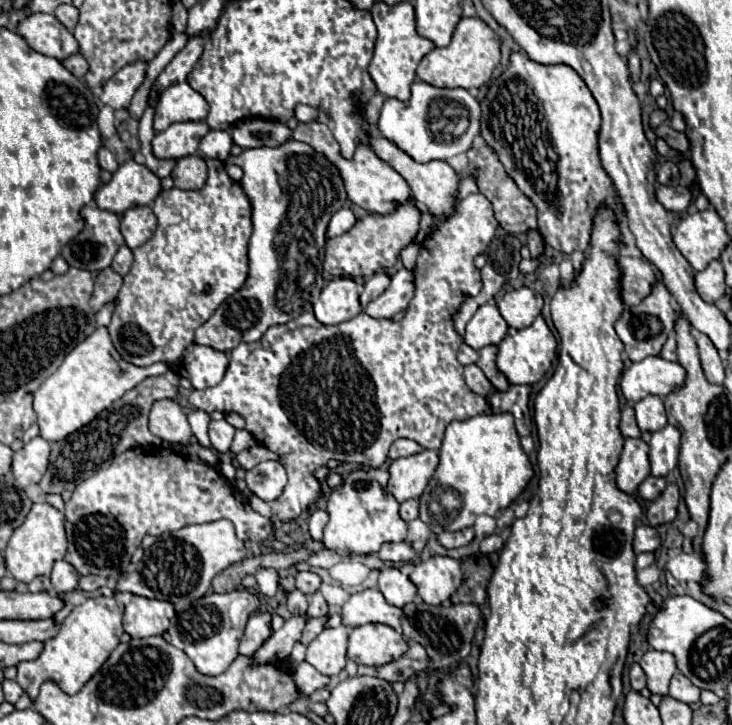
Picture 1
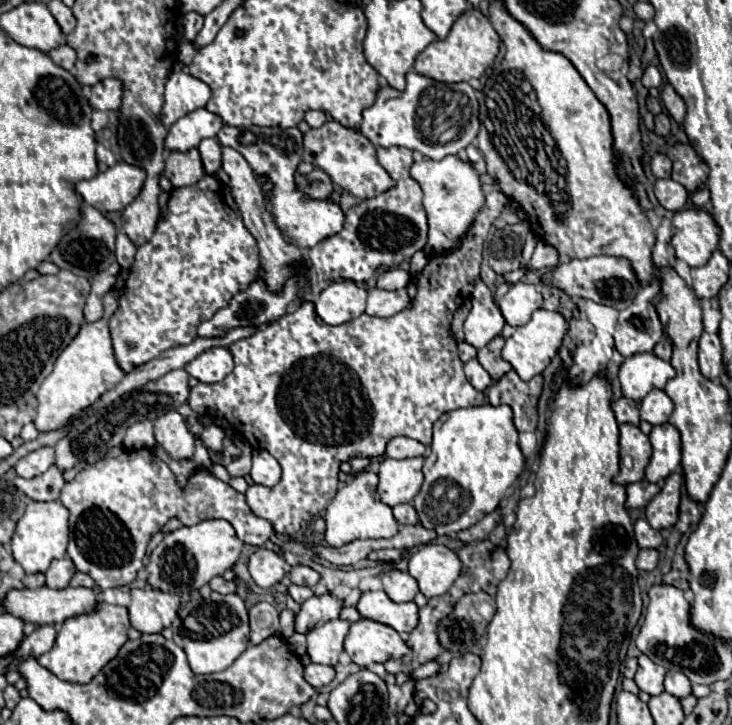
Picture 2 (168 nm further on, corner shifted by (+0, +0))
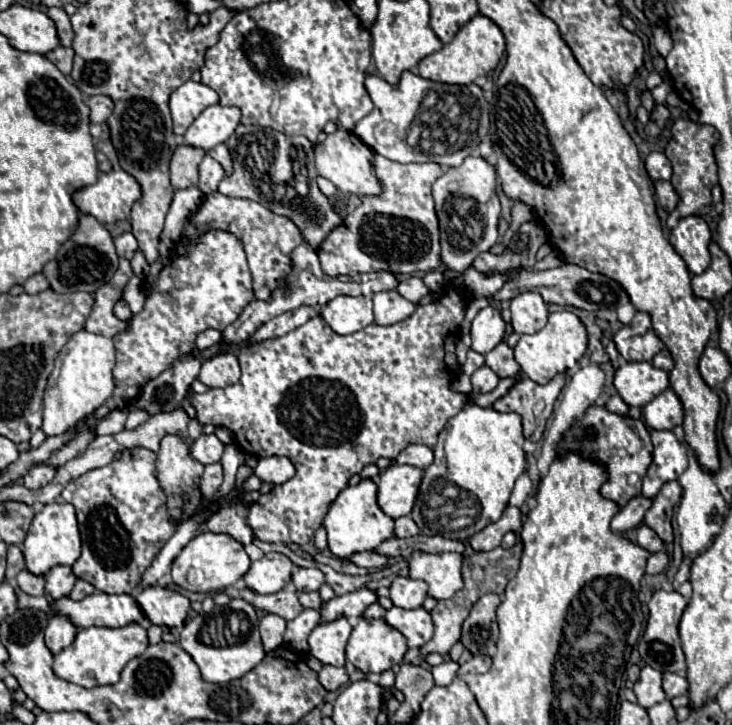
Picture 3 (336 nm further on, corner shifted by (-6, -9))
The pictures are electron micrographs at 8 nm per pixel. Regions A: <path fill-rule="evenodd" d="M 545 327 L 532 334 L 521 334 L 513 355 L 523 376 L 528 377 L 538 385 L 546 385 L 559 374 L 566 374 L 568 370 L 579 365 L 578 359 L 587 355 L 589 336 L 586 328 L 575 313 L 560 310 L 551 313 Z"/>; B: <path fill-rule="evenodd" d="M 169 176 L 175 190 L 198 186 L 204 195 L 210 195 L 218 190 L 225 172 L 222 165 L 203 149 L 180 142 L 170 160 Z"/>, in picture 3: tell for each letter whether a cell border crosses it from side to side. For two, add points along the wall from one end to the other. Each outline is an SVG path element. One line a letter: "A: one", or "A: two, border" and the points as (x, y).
A: one
B: two, border (207, 154), (198, 165), (199, 176), (197, 185)

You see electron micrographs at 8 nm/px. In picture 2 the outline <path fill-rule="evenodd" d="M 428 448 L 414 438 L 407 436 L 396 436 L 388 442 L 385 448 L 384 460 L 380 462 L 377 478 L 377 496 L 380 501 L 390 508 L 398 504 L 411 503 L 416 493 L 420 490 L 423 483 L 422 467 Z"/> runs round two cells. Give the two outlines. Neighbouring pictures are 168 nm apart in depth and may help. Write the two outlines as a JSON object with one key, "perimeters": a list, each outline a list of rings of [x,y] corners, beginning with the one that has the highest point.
{"perimeters":[[[[396,436],[388,442],[385,448],[387,458],[405,459],[415,457],[425,457],[428,454],[428,448],[414,438],[407,436]]],[[[425,457],[395,459],[395,458],[384,458],[380,462],[377,478],[377,496],[380,501],[390,508],[394,508],[398,504],[411,503],[416,493],[420,490],[423,483],[423,472],[422,467],[424,464]]]]}

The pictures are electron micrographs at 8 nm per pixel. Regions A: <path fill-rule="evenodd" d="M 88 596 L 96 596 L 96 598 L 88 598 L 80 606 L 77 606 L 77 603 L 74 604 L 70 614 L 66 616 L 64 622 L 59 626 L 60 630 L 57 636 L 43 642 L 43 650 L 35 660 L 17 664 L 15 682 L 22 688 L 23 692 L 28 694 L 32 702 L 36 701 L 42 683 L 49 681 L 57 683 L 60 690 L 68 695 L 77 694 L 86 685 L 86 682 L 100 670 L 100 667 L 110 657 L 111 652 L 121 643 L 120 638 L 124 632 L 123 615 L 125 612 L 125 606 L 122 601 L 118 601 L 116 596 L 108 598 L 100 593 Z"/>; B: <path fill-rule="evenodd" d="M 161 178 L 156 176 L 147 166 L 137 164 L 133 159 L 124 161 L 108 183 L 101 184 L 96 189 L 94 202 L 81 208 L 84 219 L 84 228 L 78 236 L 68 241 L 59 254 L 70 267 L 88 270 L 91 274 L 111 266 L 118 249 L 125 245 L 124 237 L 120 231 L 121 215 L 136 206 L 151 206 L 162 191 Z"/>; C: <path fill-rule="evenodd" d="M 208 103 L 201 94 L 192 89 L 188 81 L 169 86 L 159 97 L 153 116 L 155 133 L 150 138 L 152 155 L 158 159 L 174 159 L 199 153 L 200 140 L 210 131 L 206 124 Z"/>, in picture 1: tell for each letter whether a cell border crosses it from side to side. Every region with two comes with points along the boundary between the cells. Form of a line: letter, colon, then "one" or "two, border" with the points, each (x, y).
A: one
B: two, border (93, 202), (99, 207), (113, 211), (119, 216)
C: two, border (204, 121), (177, 121), (165, 129), (155, 132)

